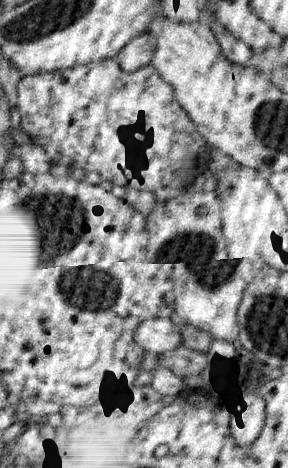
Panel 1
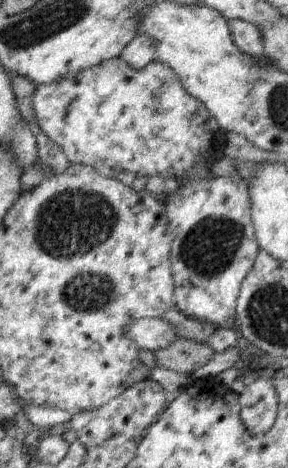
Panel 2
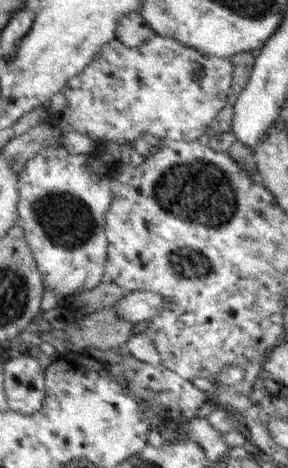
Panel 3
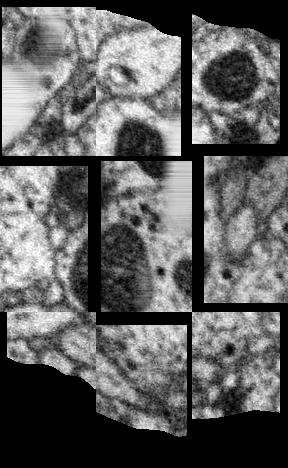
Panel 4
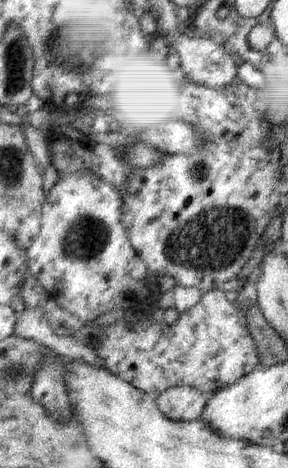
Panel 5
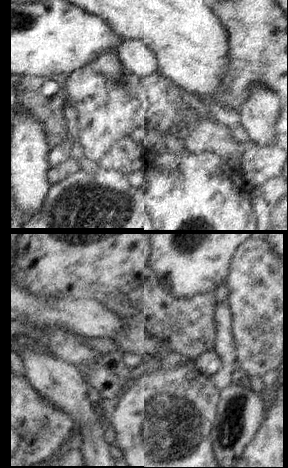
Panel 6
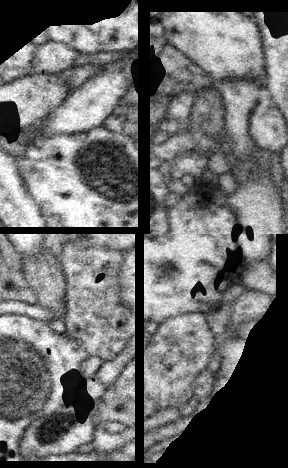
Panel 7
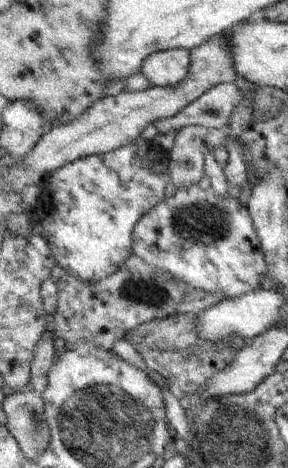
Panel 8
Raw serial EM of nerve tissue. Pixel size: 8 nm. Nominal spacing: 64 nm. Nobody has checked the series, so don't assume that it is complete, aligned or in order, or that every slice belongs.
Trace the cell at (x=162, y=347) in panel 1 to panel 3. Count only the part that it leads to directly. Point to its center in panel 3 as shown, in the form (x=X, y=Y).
(x=135, y=308)

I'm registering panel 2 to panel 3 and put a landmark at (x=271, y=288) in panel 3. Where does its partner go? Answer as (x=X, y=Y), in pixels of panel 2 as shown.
(x=7, y=319)

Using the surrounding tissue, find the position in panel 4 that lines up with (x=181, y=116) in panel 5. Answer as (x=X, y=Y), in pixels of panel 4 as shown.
(x=252, y=263)

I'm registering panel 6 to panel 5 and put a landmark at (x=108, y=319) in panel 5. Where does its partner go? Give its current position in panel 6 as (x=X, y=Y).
(x=189, y=153)

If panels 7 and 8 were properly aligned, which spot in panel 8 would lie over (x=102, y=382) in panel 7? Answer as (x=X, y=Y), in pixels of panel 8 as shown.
(x=41, y=355)

